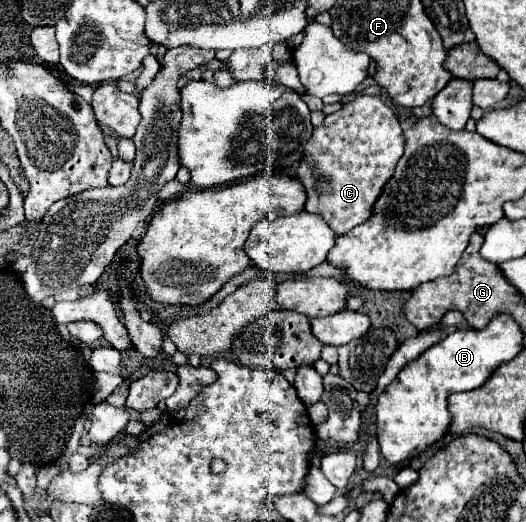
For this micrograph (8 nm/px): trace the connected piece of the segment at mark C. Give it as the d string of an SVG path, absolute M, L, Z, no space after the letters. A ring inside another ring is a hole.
M360 94L352 102L346 102L336 114L326 116L324 126L314 128L312 138L304 148L304 156L298 166L298 180L304 184L308 200L306 210L324 218L336 234L344 234L352 226L358 226L370 216L370 210L380 196L382 186L390 180L396 162L404 150L404 136L400 122L390 106L386 106L378 96Z

